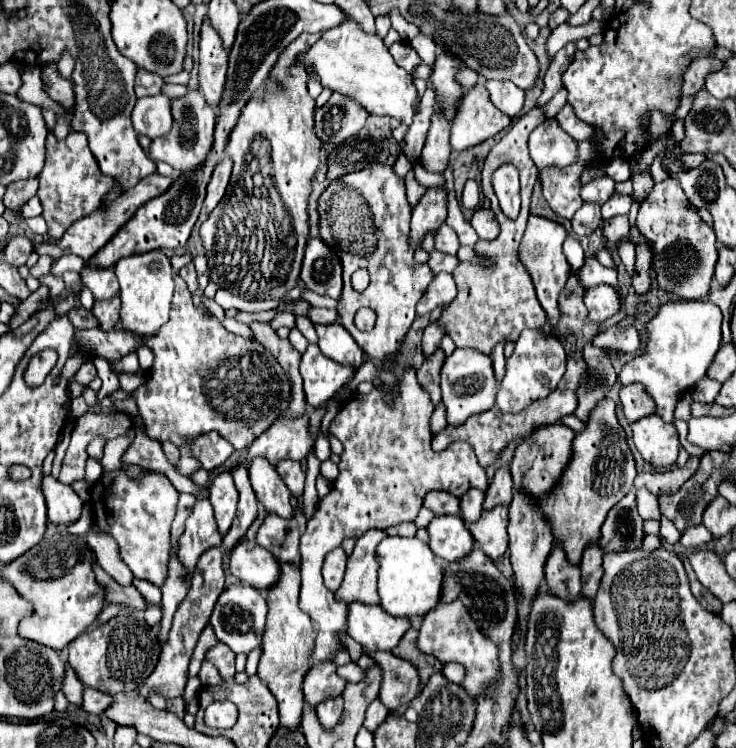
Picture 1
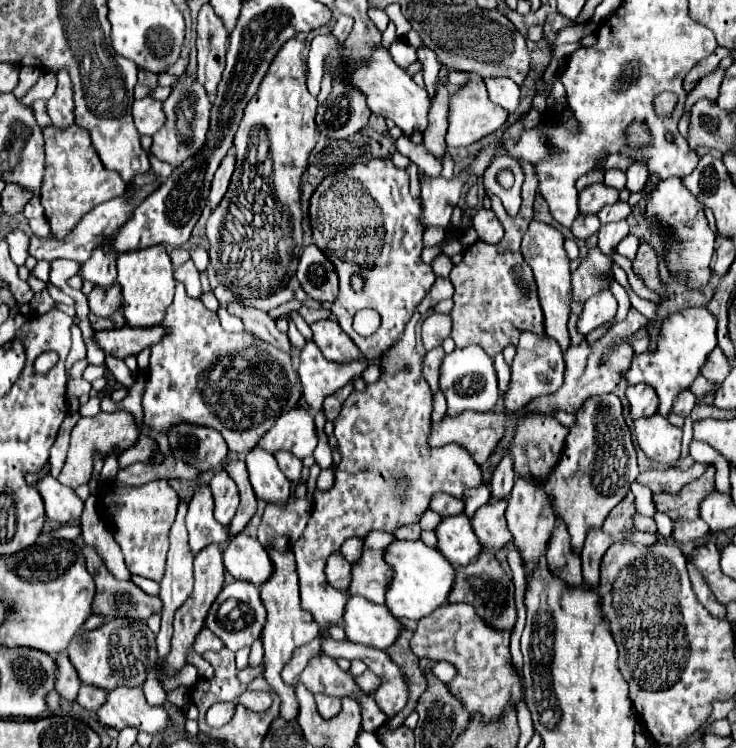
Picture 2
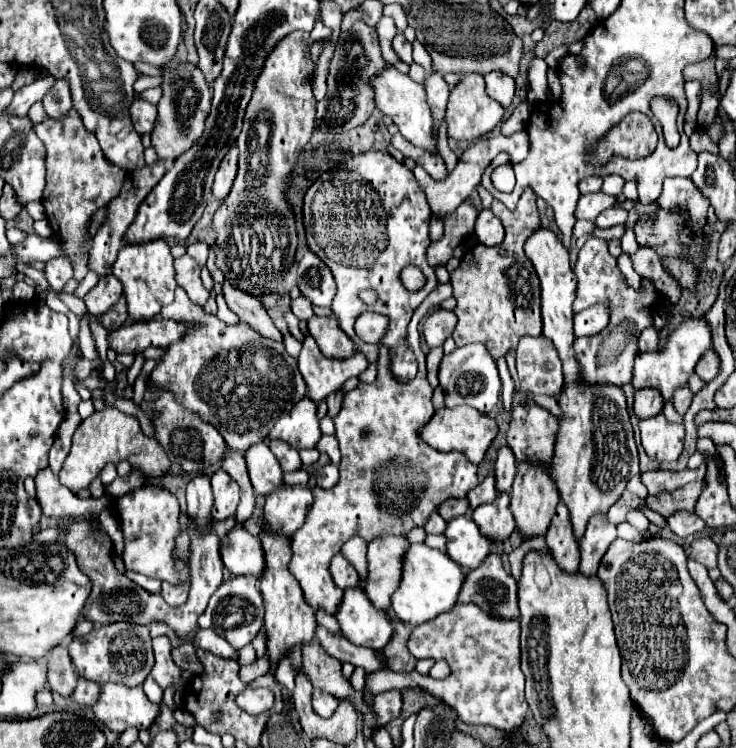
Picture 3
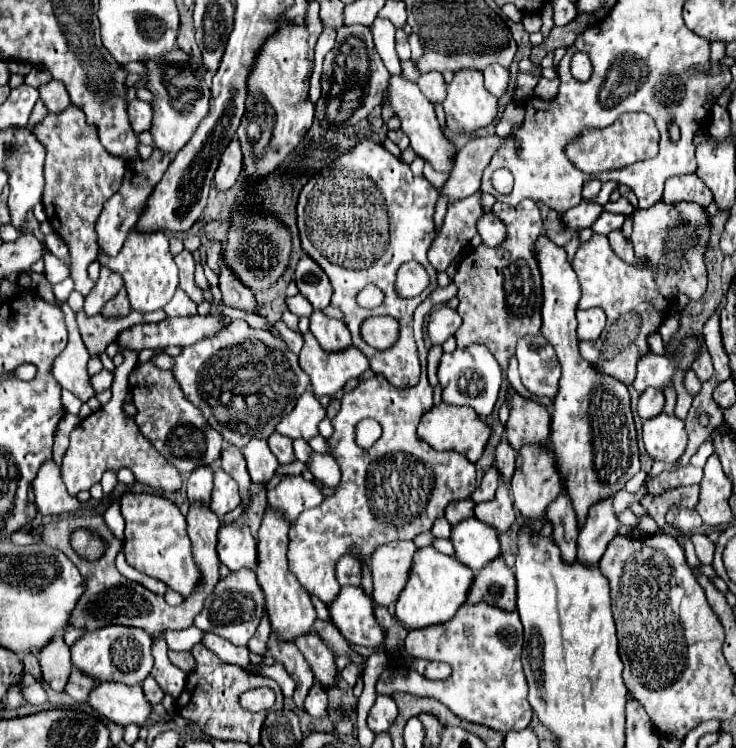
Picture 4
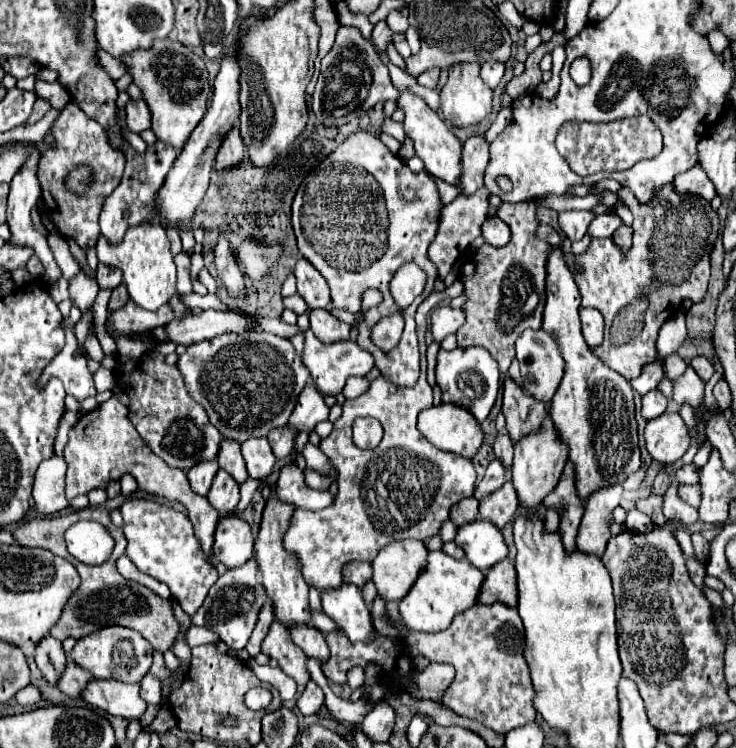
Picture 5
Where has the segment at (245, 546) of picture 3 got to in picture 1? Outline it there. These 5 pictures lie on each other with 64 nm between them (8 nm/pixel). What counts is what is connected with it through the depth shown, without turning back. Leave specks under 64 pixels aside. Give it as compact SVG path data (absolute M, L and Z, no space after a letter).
M246 538L236 544L232 552L228 552L230 564L228 570L244 584L250 584L256 590L268 590L280 580L280 564L278 560L258 546L256 542L248 542Z

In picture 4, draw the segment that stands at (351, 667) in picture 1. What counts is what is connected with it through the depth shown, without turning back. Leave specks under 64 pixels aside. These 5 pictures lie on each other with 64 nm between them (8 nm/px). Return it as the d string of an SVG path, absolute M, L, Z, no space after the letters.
M464 604L460 610L444 622L444 626L428 626L428 630L410 630L406 636L406 650L412 658L438 660L452 666L452 676L444 682L432 682L413 669L385 670L376 682L376 694L394 694L394 692L410 692L416 696L432 696L446 704L458 718L494 728L498 732L524 730L530 724L532 708L526 700L528 686L520 664L522 654L522 624L518 612L504 612L488 604Z

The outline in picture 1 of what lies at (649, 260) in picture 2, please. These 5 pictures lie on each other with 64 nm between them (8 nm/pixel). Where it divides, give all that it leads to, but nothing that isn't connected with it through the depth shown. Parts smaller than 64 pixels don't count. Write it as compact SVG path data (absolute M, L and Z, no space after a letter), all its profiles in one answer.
M646 244L636 246L636 276L632 286L638 296L646 294L650 288L650 248Z

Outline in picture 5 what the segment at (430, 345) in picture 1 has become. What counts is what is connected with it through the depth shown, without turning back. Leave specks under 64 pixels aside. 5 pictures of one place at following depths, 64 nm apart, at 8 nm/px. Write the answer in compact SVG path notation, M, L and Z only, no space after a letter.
M436 306L436 310L432 310L432 326L430 326L434 342L440 344L448 334L454 334L462 324L464 324L462 310L454 310L450 306Z

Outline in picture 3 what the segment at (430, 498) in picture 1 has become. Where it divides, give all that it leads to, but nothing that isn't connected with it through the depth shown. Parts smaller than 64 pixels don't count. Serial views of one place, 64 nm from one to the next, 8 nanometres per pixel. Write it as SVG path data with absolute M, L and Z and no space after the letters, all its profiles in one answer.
M448 498L448 500L444 500L442 504L440 504L440 510L438 510L438 514L448 522L448 520L452 520L452 518L456 518L456 516L462 516L462 514L470 514L470 506L468 506L468 500L466 498Z

